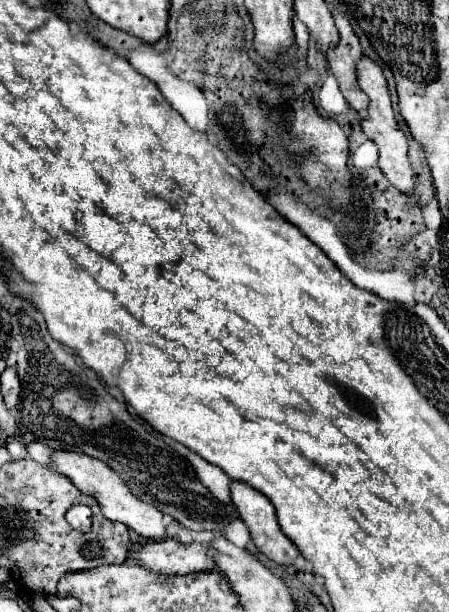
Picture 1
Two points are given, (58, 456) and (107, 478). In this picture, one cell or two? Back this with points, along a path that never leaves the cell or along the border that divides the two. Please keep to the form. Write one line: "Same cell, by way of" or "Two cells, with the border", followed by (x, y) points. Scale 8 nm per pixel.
Same cell, by way of (86, 466)

